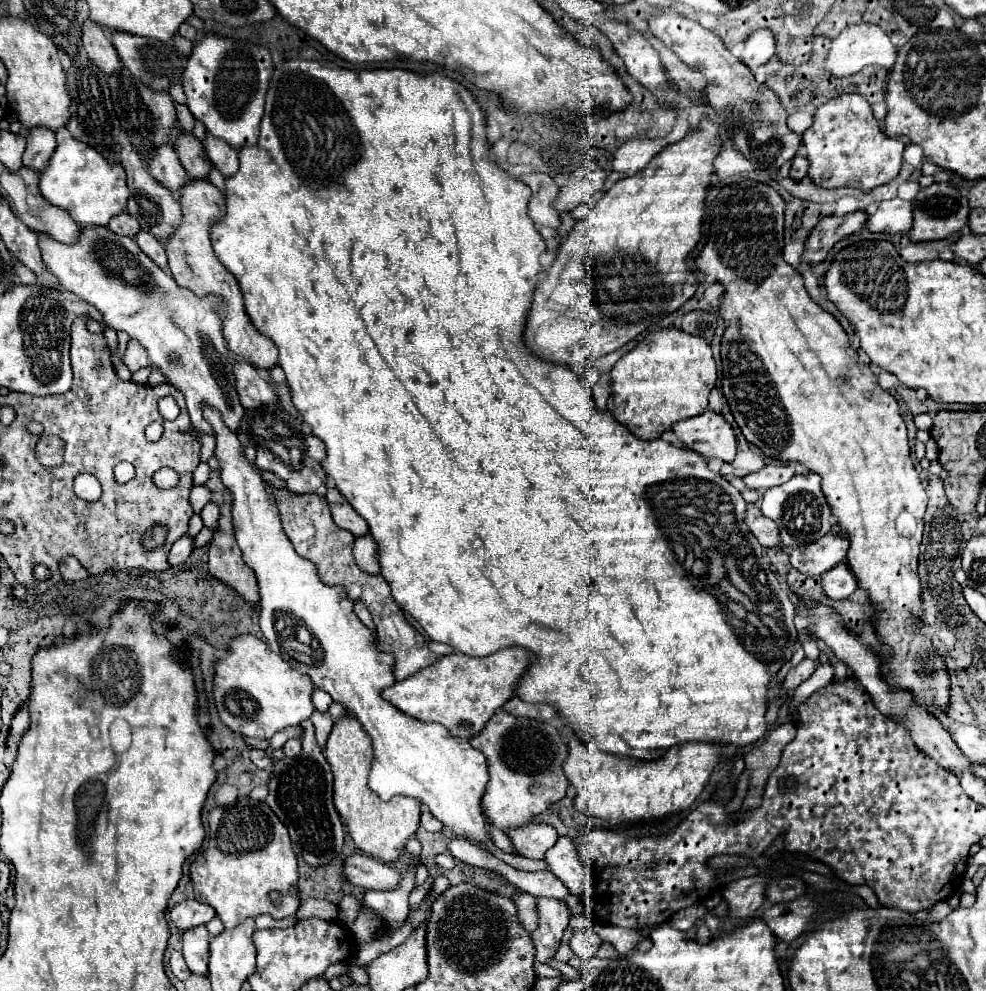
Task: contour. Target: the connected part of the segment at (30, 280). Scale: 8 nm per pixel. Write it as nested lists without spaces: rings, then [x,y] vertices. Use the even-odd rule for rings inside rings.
[[[16,262],[16,274],[18,274],[18,278],[20,278],[20,284],[36,286],[36,276],[34,276],[26,266],[22,266],[20,262]]]

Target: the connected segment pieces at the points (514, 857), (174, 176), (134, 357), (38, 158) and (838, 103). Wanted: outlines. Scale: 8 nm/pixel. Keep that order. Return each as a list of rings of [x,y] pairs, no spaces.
[[[491,840],[485,843],[485,847],[498,859],[506,862],[508,865],[516,869],[525,872],[540,871],[543,870],[543,867],[547,867],[544,860],[532,860],[517,854],[503,852],[501,849],[496,847]]]
[[[162,146],[160,150],[156,150],[156,154],[152,156],[150,162],[150,174],[164,186],[168,188],[176,200],[180,198],[180,190],[184,184],[188,184],[190,176],[186,174],[186,170],[182,168],[176,150],[172,150],[170,146]]]
[[[130,340],[128,342],[126,354],[124,354],[124,364],[128,366],[130,372],[136,372],[140,368],[150,366],[150,360],[146,356],[146,350],[140,346],[140,342],[136,342],[136,340]]]
[[[32,128],[26,134],[28,146],[24,152],[24,166],[34,172],[44,172],[54,150],[56,150],[56,134],[46,128]]]
[[[842,94],[820,106],[814,124],[802,134],[802,142],[810,162],[808,178],[820,188],[858,186],[862,192],[870,192],[896,178],[902,166],[904,142],[884,134],[870,104],[860,94]]]

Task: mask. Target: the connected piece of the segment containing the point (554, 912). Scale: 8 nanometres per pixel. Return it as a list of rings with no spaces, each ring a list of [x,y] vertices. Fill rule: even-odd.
[[[538,898],[538,928],[532,932],[536,956],[534,960],[540,964],[548,964],[562,940],[564,928],[568,926],[568,908],[562,900],[552,900],[552,898]]]

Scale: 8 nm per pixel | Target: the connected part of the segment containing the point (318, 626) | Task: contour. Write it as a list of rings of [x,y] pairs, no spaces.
[[[202,406],[202,414],[206,422],[212,426],[214,436],[216,436],[216,450],[214,458],[220,464],[220,478],[222,484],[230,490],[232,494],[232,524],[234,524],[234,538],[242,550],[244,562],[254,570],[258,588],[260,588],[260,630],[266,638],[266,644],[270,650],[278,652],[288,664],[294,668],[306,672],[314,686],[328,692],[334,702],[344,704],[358,722],[364,726],[368,736],[372,738],[374,744],[374,764],[372,772],[368,778],[368,786],[372,792],[378,794],[382,802],[388,802],[396,794],[404,794],[410,798],[420,800],[422,804],[428,806],[428,810],[444,824],[454,828],[458,834],[466,836],[468,842],[480,844],[482,840],[488,840],[486,828],[488,818],[482,814],[482,794],[488,784],[488,772],[486,772],[486,758],[480,754],[480,750],[472,748],[470,742],[456,740],[448,734],[444,726],[438,724],[426,724],[418,722],[394,706],[390,706],[386,700],[380,700],[380,692],[394,682],[394,654],[384,654],[378,650],[378,636],[376,632],[368,626],[364,626],[352,606],[354,602],[346,594],[344,586],[328,586],[320,580],[316,566],[308,562],[306,558],[300,558],[298,552],[294,550],[292,542],[286,538],[282,524],[280,524],[280,514],[276,508],[276,500],[272,494],[266,490],[266,482],[260,476],[260,470],[254,462],[244,458],[244,446],[238,440],[238,436],[222,422],[220,412],[212,406]]]

